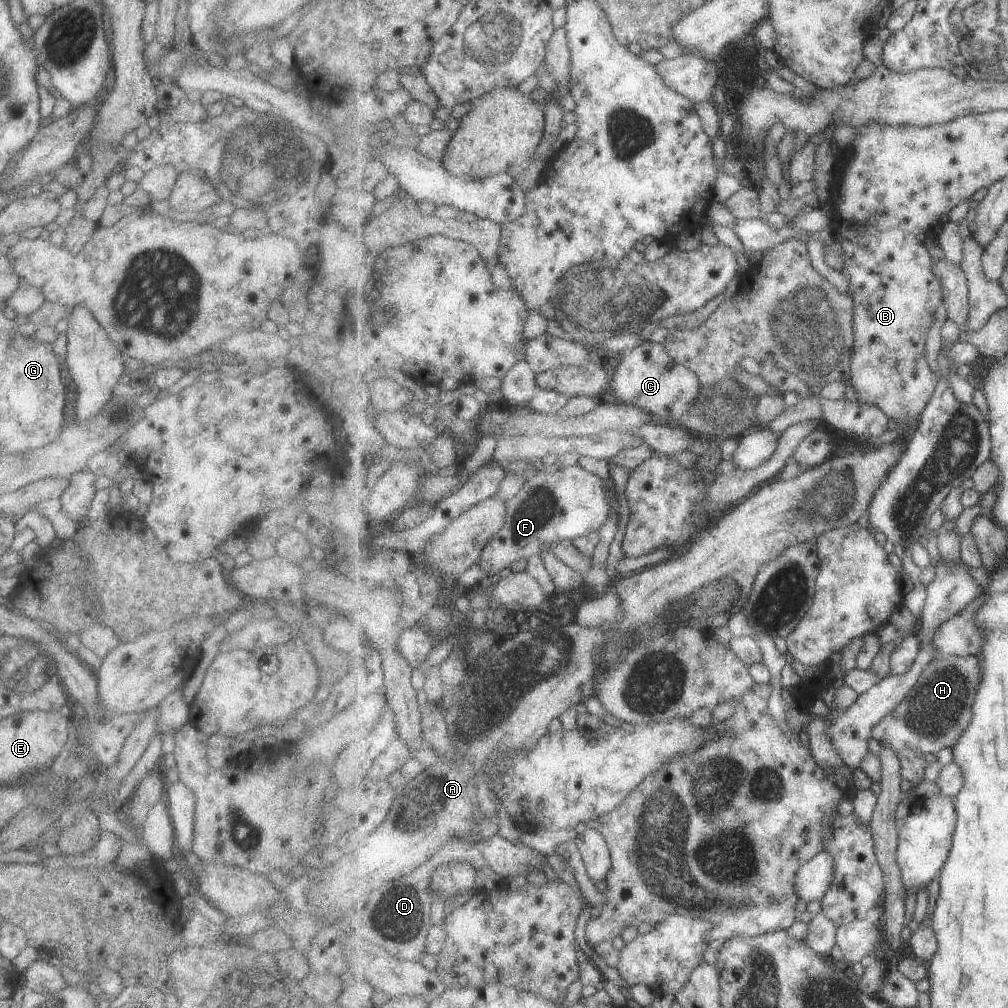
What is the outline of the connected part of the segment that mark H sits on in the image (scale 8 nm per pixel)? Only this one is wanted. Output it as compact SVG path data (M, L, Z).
M976 655L935 659L906 700L874 730L874 738L881 744L891 745L898 753L910 748L926 755L937 755L944 748L956 747L974 717L973 709L981 684L980 664L981 658Z

